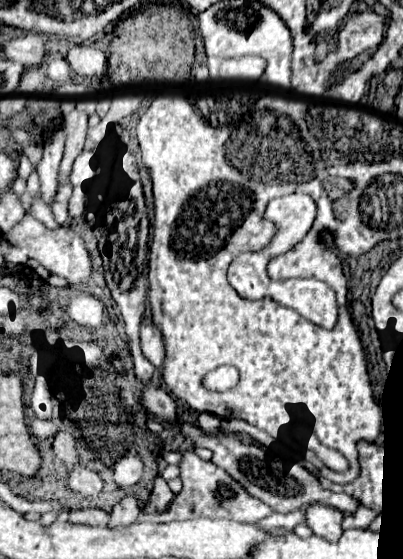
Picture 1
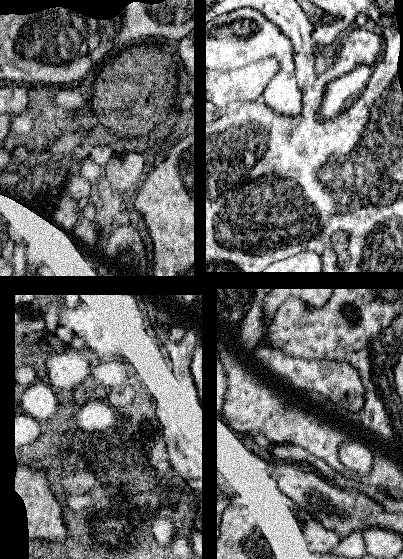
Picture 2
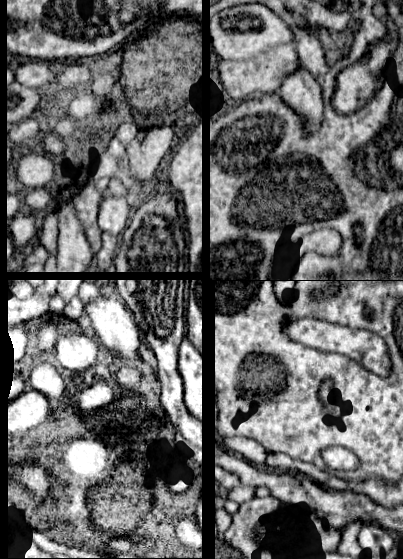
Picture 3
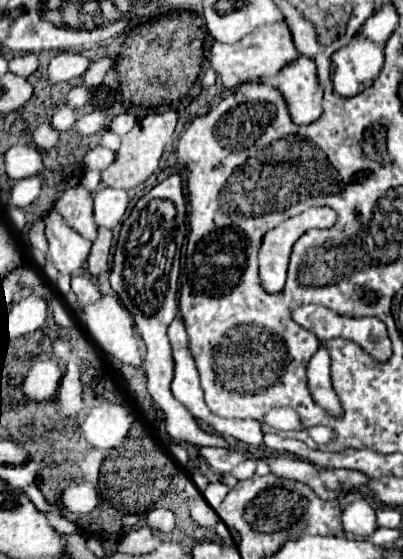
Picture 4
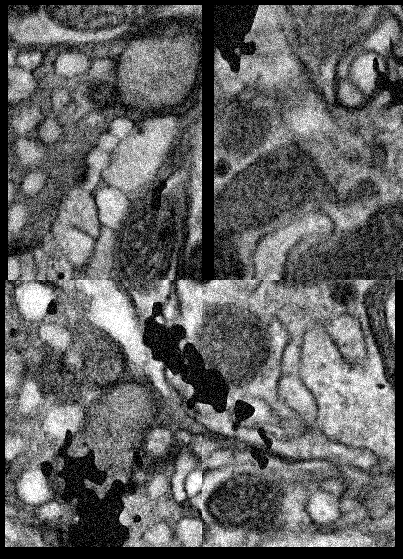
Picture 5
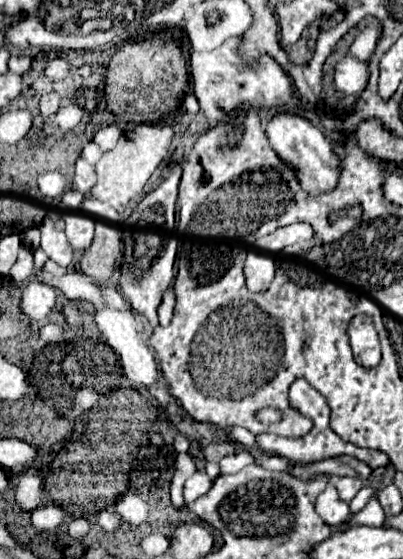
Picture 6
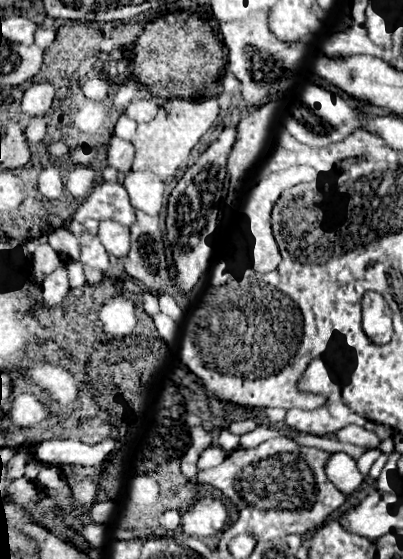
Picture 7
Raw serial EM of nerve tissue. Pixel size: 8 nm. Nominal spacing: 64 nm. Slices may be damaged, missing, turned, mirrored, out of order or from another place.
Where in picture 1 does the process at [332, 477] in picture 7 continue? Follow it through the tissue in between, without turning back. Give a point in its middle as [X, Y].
[326, 522]

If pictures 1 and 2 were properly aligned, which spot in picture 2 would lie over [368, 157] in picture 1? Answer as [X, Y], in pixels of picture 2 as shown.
[377, 204]

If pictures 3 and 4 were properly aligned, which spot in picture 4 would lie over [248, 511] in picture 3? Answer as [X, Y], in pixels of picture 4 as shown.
[241, 489]

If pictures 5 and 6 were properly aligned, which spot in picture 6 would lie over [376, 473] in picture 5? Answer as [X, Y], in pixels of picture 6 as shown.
[389, 472]

